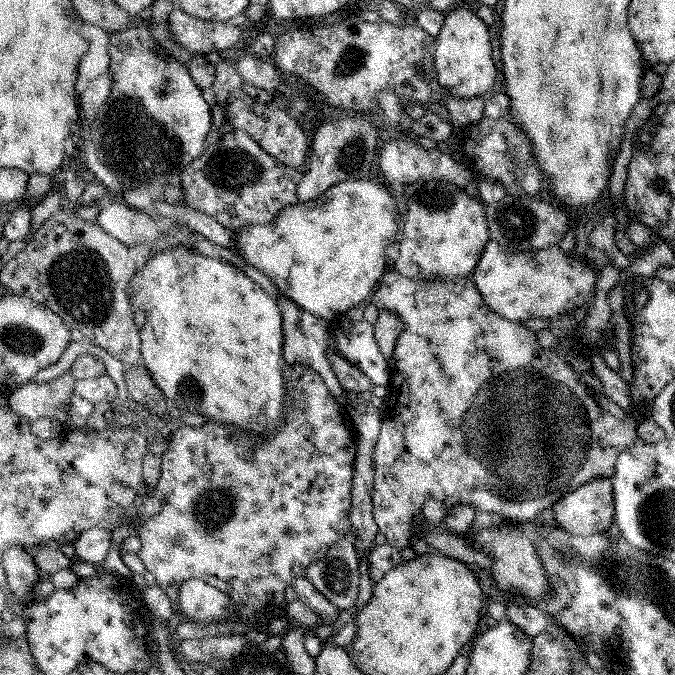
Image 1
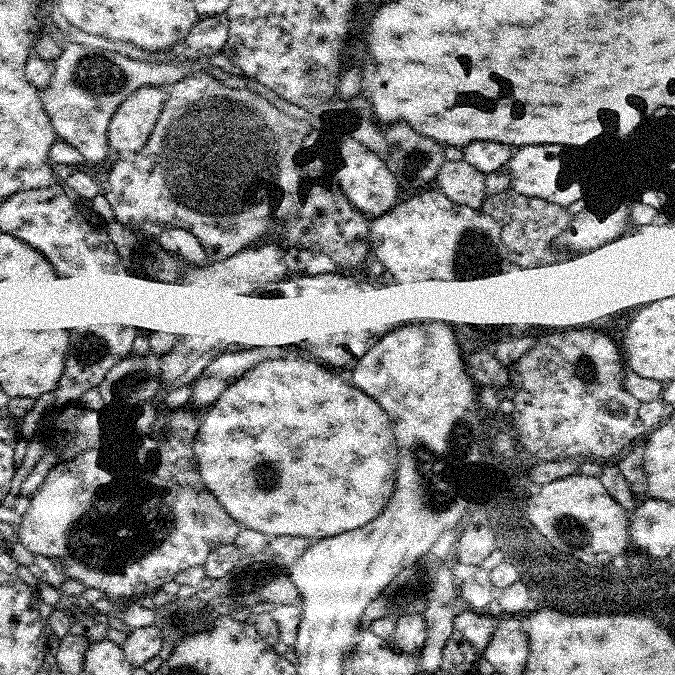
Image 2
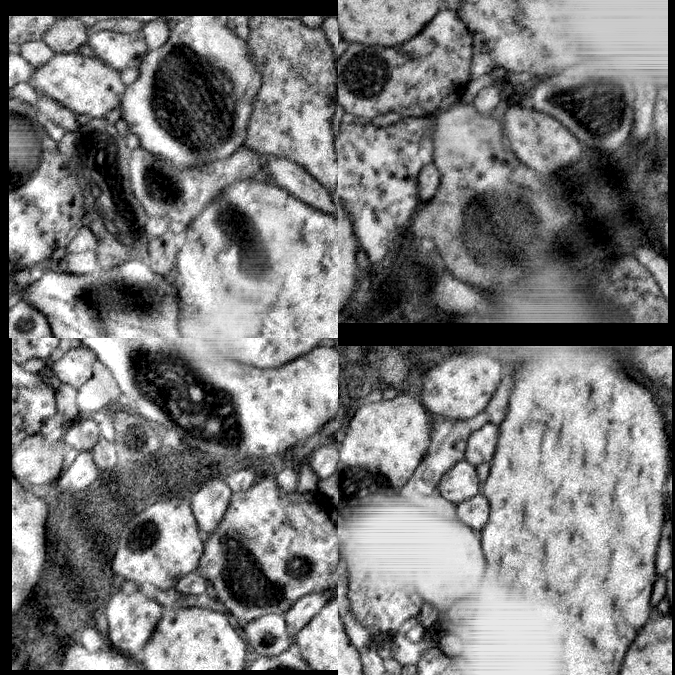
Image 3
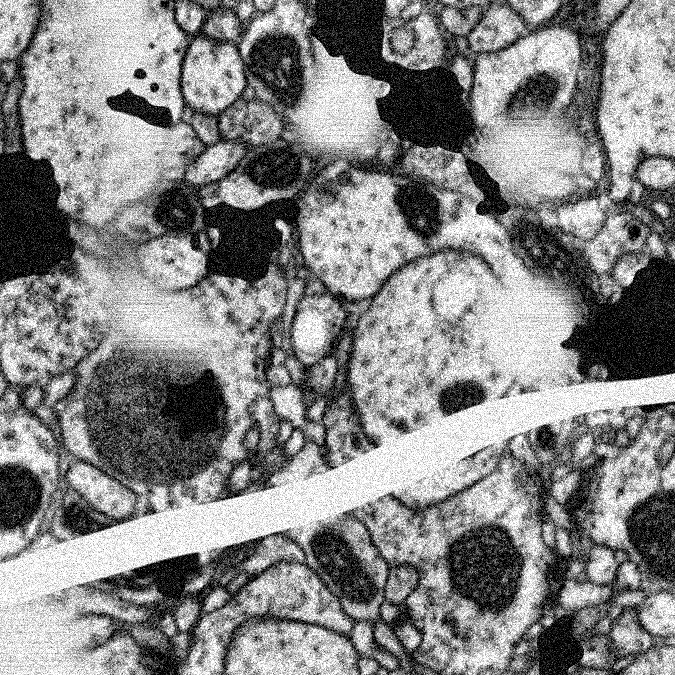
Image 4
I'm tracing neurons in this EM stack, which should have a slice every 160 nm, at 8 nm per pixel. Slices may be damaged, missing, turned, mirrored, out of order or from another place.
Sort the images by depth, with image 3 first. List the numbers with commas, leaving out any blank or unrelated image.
3, 2, 4, 1

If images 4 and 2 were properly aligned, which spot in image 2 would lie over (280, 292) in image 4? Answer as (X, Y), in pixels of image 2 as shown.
(352, 269)

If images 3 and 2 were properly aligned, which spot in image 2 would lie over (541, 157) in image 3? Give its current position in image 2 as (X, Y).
(143, 128)

